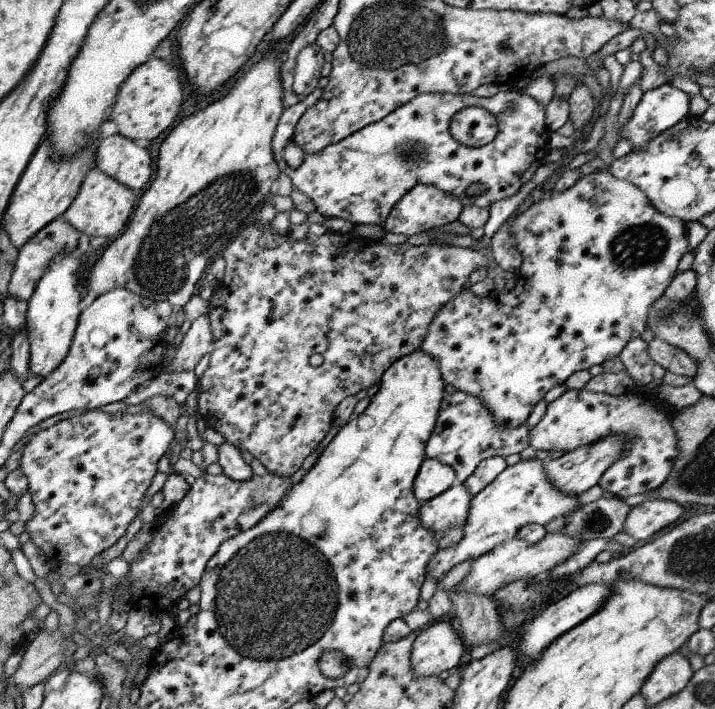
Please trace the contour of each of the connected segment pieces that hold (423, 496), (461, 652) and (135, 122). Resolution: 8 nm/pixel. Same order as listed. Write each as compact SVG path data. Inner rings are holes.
M437 458L424 459L414 480L413 489L418 502L425 503L456 484L457 476L448 464L442 464Z
M434 621L418 632L412 644L410 664L418 678L440 676L442 672L464 663L467 652L467 645L449 622Z
M155 57L136 67L121 84L115 102L109 110L109 120L118 126L122 136L133 141L152 142L174 124L184 100L182 96L184 90L178 66Z

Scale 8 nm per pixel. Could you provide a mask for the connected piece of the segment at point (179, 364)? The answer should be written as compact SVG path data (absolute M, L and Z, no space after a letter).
M208 313L191 322L191 326L180 344L175 348L172 371L192 372L200 359L213 349L213 332L210 328Z

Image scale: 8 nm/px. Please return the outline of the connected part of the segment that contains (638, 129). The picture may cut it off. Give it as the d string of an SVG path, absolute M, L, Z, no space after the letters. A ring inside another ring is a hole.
M668 82L665 85L644 92L630 120L620 127L620 134L628 142L632 142L633 148L644 148L646 144L654 140L661 132L672 128L681 120L687 119L690 114L690 97L688 93L672 86Z

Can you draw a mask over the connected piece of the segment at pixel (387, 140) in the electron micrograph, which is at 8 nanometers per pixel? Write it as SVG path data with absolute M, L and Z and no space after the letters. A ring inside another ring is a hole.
M522 79L513 83L509 91L500 91L492 97L472 96L471 93L426 93L412 98L410 102L396 108L394 112L366 125L354 134L343 138L336 144L331 144L312 156L304 155L304 162L298 168L290 168L286 160L282 158L282 150L293 142L293 131L297 120L311 105L322 99L322 88L316 87L304 100L290 108L285 108L279 118L274 136L272 138L272 152L274 160L279 164L281 172L292 180L293 188L303 192L315 204L315 210L325 219L344 218L354 225L372 224L372 226L384 225L392 207L404 198L407 192L418 184L434 186L456 196L462 206L478 206L478 208L490 207L497 200L516 195L520 188L532 179L534 172L550 160L550 147L547 140L546 113L542 104L538 104L532 96L526 94L528 80ZM464 107L482 107L490 111L498 120L498 134L490 144L481 147L469 147L460 144L451 138L449 131L451 116ZM472 184L482 184L486 190L480 196L468 196L466 190Z

